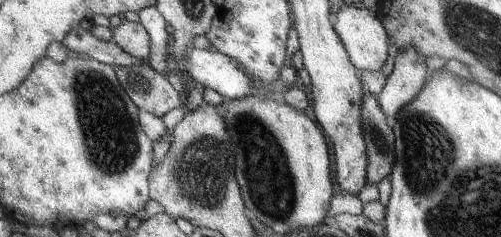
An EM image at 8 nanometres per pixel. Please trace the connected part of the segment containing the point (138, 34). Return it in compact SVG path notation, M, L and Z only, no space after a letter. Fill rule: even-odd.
M125 19L123 25L113 30L115 33L114 42L119 43L125 51L141 60L150 57L150 34L143 24Z

